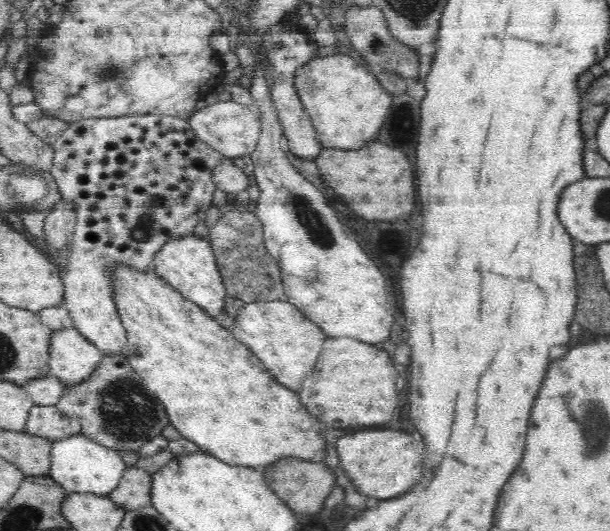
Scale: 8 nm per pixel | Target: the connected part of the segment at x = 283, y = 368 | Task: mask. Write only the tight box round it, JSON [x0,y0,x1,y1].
[230,300,326,388]

